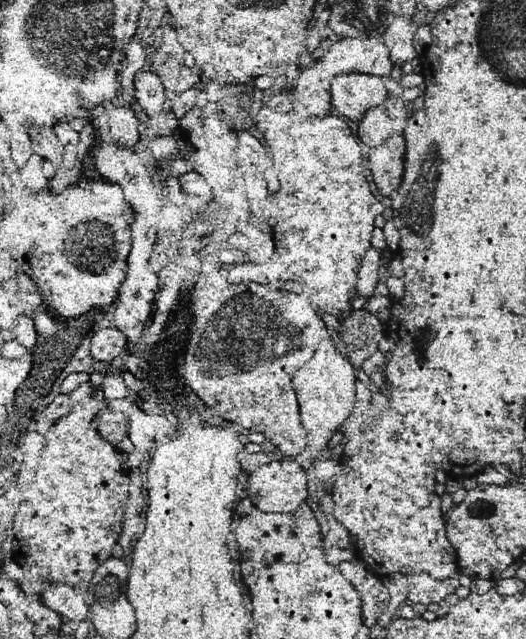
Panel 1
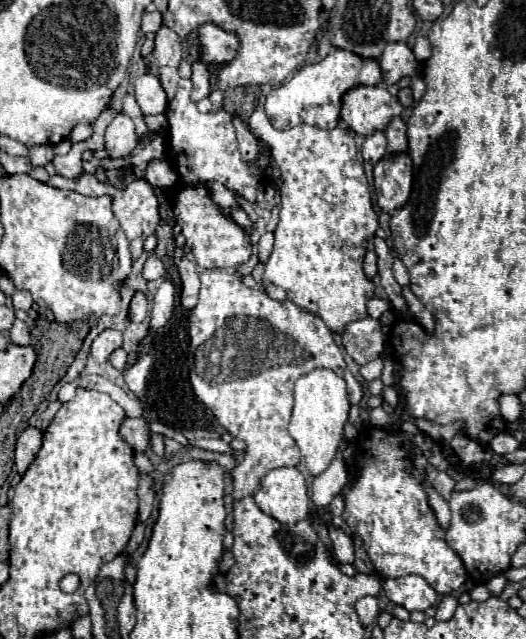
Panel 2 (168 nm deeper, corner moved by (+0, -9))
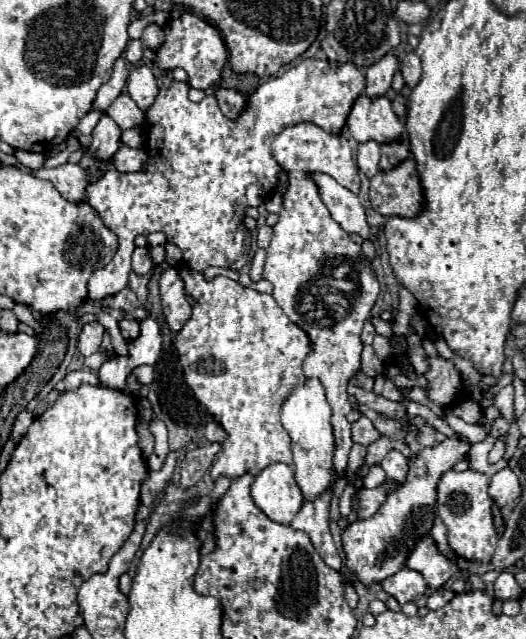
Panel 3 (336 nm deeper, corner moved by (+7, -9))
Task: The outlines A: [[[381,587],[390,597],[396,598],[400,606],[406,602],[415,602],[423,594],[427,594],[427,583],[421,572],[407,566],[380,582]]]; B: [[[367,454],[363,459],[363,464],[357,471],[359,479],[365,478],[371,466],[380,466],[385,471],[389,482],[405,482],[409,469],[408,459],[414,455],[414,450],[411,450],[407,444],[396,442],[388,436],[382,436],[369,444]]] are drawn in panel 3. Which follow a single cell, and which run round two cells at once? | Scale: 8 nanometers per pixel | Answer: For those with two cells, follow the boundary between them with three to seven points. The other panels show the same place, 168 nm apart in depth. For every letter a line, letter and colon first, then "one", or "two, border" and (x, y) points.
A: one
B: two, border (408, 458), (399, 450), (392, 449), (380, 464)

